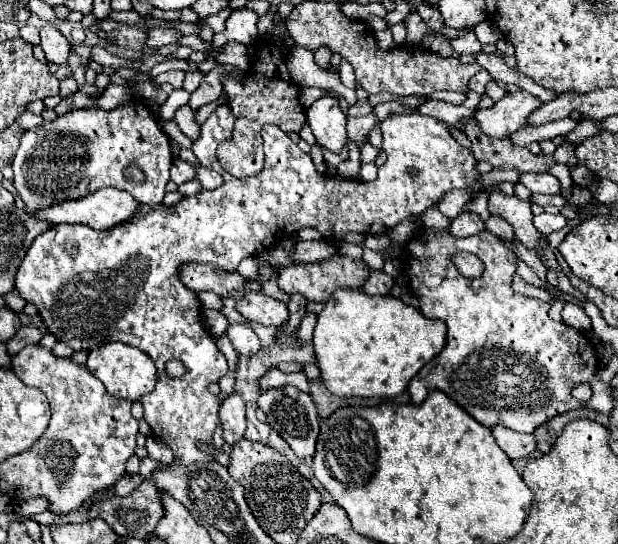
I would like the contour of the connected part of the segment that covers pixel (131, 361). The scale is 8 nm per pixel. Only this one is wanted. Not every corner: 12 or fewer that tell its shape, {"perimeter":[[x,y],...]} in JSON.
{"perimeter":[[134,346],[90,350],[88,370],[108,394],[138,402],[156,366]]}

